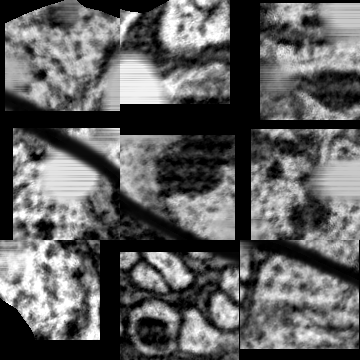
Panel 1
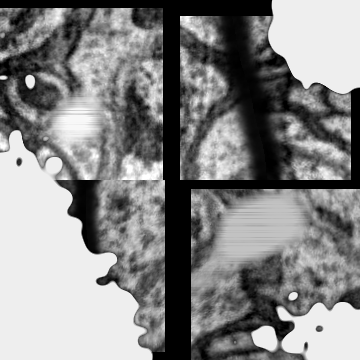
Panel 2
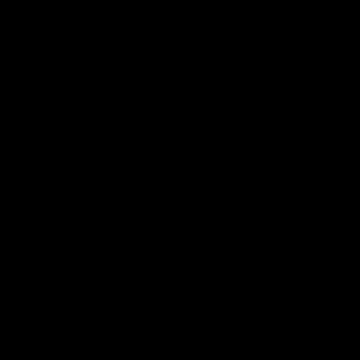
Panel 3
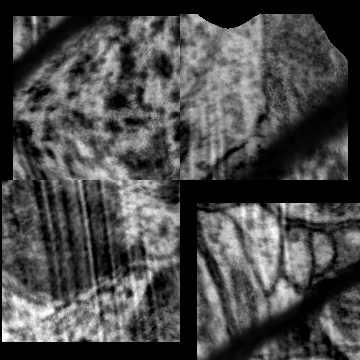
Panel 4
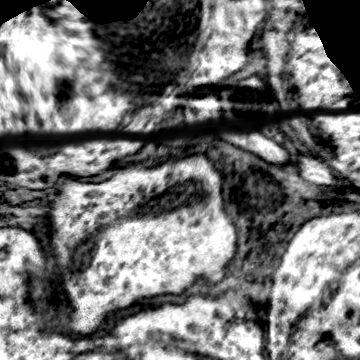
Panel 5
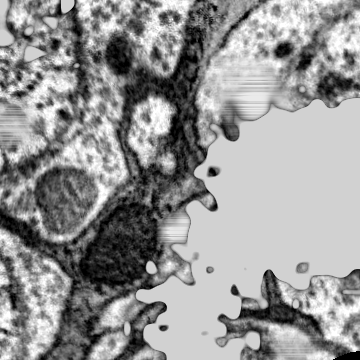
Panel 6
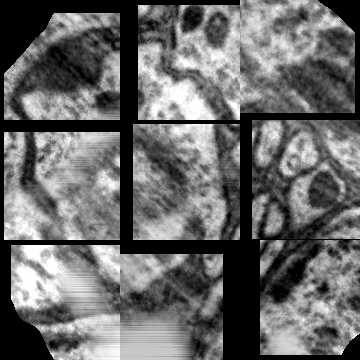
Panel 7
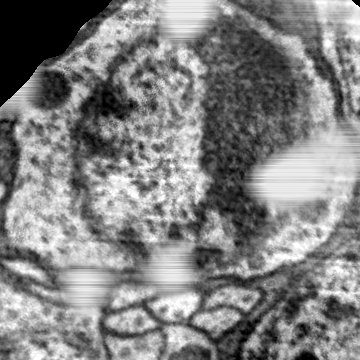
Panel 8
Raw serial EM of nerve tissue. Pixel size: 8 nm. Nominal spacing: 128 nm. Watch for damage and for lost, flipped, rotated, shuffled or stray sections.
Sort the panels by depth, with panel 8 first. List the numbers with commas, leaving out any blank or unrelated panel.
8, 2, 1, 7, 5, 6, 4

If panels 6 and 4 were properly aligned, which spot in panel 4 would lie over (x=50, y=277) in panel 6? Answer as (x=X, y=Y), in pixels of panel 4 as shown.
(x=306, y=357)

